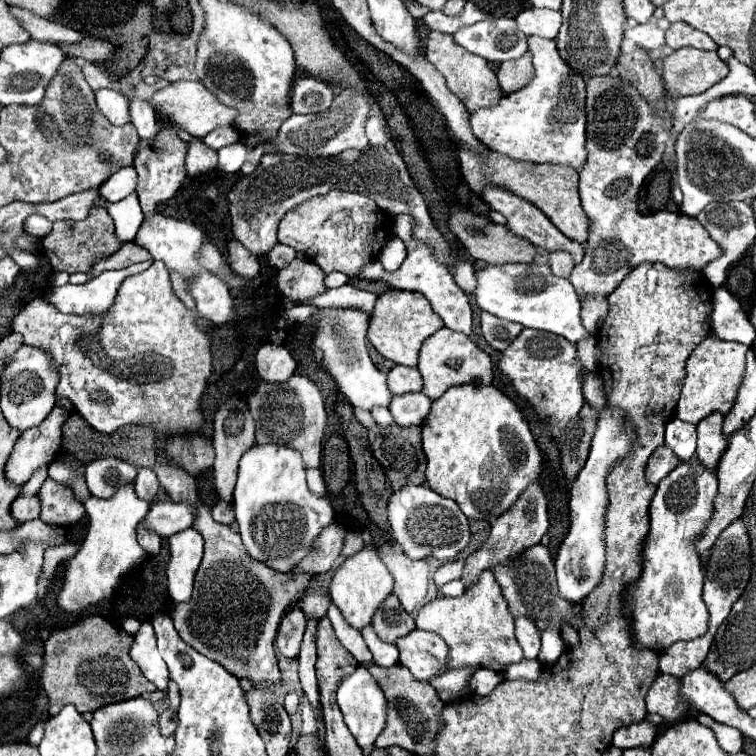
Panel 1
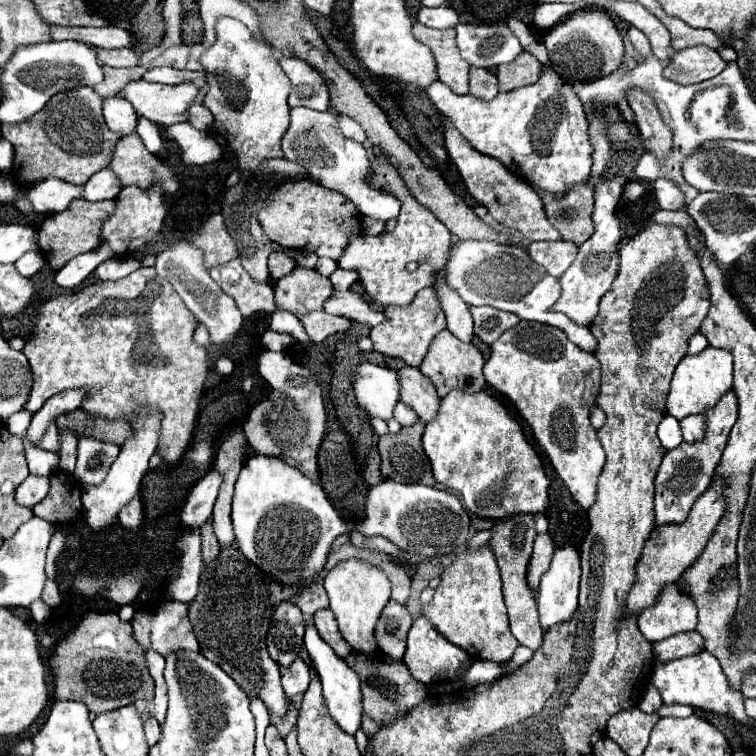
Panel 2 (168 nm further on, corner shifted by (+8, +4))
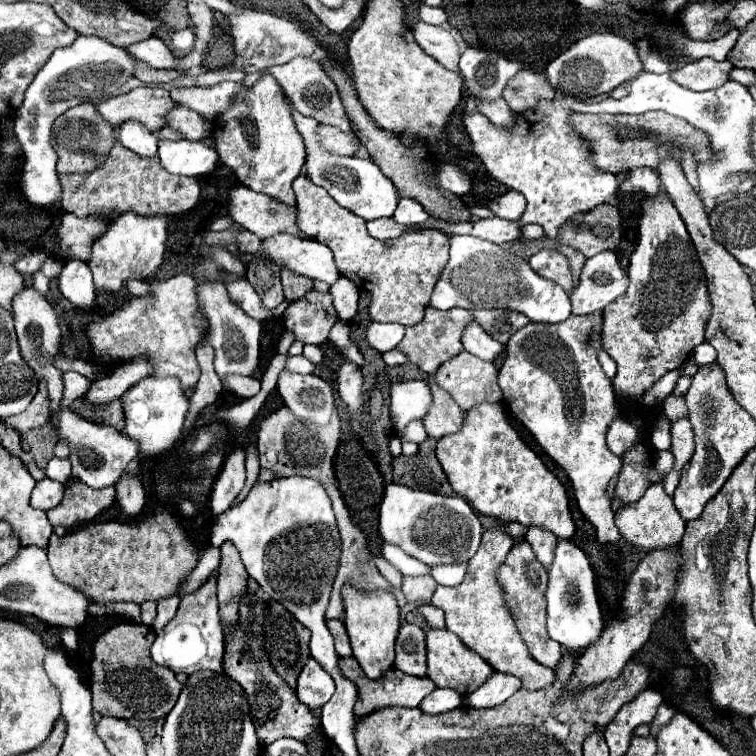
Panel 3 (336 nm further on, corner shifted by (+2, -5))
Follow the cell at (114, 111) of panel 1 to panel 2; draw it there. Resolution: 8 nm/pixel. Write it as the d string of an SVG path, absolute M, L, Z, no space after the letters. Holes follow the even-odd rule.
M120 95L106 97L104 103L102 103L102 111L104 111L106 125L112 131L122 133L122 135L134 133L138 115L134 113L134 107L130 107L130 103L126 103L124 97L120 97Z

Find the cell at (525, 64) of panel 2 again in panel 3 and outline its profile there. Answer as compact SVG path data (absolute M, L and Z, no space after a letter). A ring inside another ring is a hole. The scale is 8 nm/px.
M520 70L504 90L504 100L516 114L534 110L540 100L552 100L554 90L546 82L544 74L532 70Z

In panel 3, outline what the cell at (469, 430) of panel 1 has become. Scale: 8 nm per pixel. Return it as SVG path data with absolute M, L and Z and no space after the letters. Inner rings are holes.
M478 404L466 412L464 428L438 440L436 456L448 476L452 490L478 514L494 516L524 526L542 526L558 538L574 536L574 520L562 482L546 468L512 428L502 404Z

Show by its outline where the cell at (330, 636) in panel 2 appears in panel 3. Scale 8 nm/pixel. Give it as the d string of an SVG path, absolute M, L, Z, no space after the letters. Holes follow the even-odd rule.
M326 620L326 626L334 636L334 644L336 644L338 656L352 656L350 640L348 640L348 634L346 634L346 628L344 628L342 620Z

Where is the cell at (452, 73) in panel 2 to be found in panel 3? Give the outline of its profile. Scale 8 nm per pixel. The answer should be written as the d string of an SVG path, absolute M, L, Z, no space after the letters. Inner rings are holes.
M420 20L412 26L412 32L414 32L418 46L426 54L430 54L440 64L444 64L444 68L454 70L454 72L458 70L460 52L458 52L456 40L452 38L450 32L446 32L442 26L432 26L432 24L426 24Z

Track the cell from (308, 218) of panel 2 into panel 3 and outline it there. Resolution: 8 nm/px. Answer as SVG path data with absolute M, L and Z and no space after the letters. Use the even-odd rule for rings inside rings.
M236 186L230 192L230 216L234 222L238 222L242 228L254 232L260 240L264 240L264 236L274 236L276 232L288 232L288 234L296 234L302 236L302 232L296 232L296 208L284 208L284 204L272 200L270 196L264 194L256 194L246 186Z

